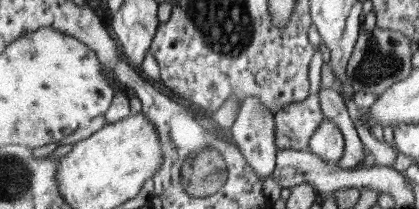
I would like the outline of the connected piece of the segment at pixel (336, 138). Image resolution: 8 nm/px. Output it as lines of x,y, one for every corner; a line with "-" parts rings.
324,118
318,130
310,137
309,149
322,160
336,163
344,153
345,140
334,121

